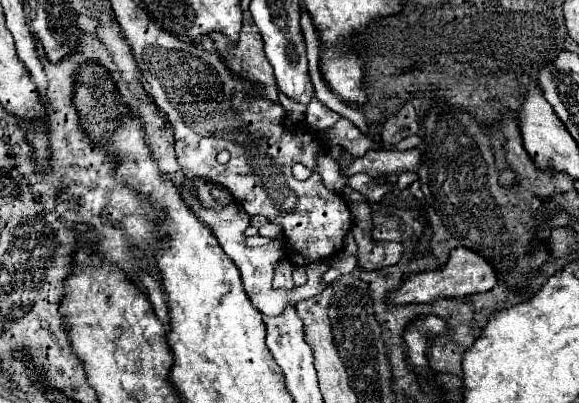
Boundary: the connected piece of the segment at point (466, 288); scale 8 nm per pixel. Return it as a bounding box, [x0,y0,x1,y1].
[387,248,497,304]

